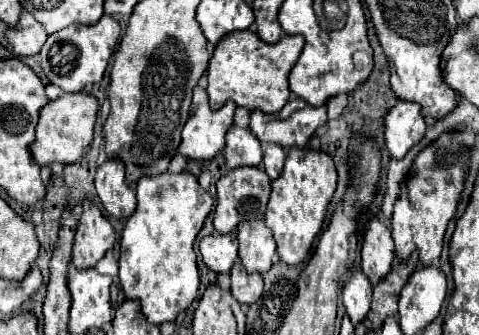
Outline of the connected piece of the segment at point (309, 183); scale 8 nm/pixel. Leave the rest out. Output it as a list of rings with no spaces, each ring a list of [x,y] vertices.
[[[268,145],[264,149],[262,165],[270,179],[276,179],[280,175],[276,181],[272,181],[272,195],[266,209],[266,225],[274,233],[280,259],[288,265],[298,265],[306,259],[316,235],[320,233],[326,217],[326,207],[336,191],[338,175],[334,161],[324,151],[314,151],[310,147],[290,149],[286,157],[284,149],[278,149],[278,145]]]

